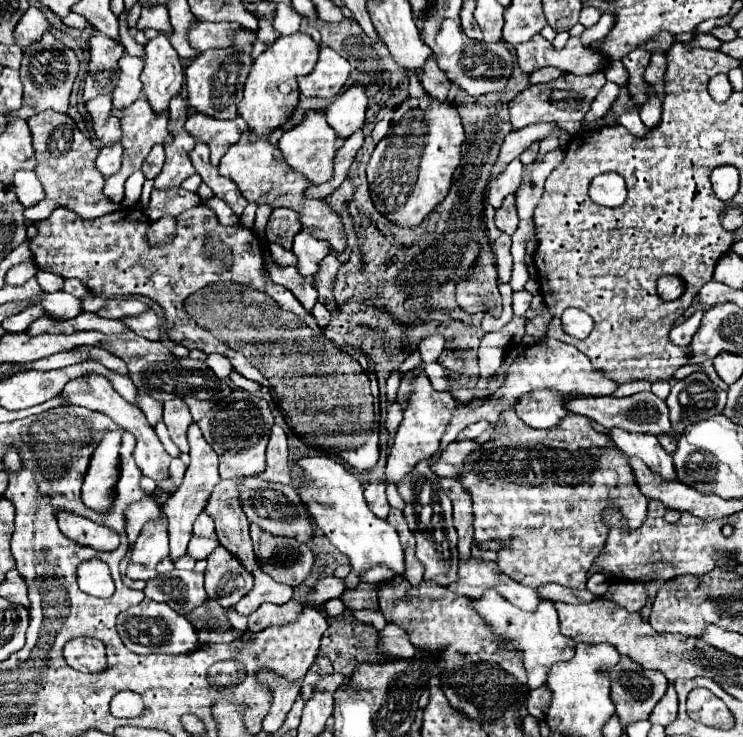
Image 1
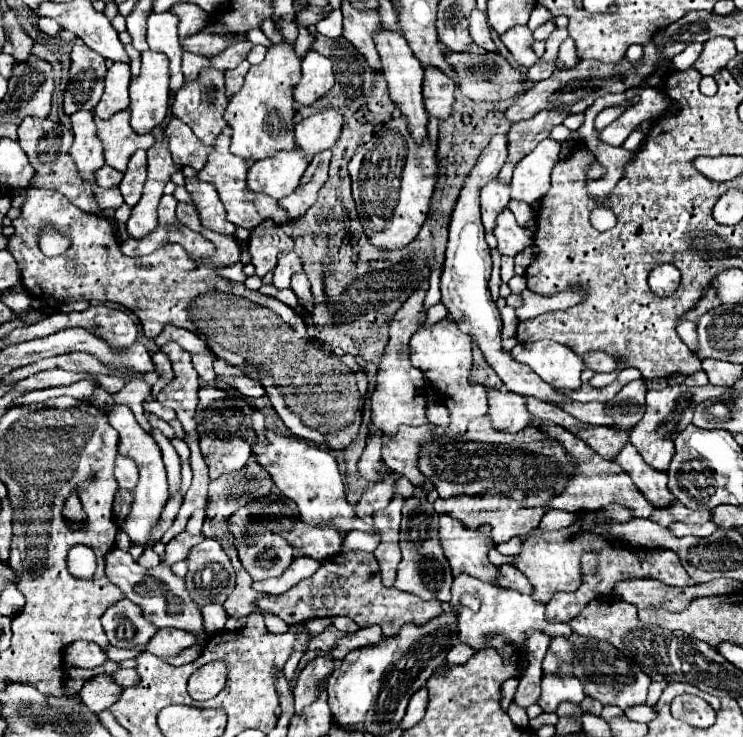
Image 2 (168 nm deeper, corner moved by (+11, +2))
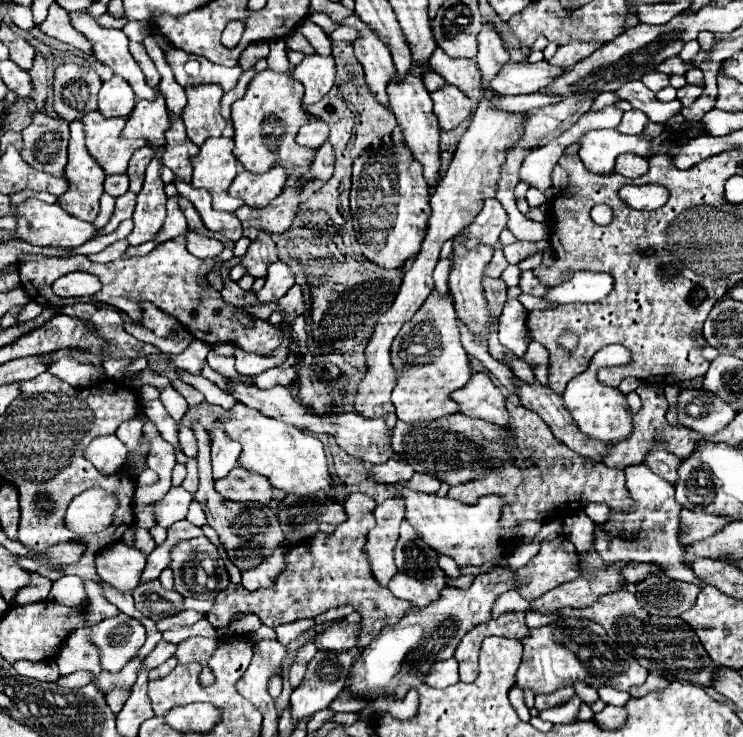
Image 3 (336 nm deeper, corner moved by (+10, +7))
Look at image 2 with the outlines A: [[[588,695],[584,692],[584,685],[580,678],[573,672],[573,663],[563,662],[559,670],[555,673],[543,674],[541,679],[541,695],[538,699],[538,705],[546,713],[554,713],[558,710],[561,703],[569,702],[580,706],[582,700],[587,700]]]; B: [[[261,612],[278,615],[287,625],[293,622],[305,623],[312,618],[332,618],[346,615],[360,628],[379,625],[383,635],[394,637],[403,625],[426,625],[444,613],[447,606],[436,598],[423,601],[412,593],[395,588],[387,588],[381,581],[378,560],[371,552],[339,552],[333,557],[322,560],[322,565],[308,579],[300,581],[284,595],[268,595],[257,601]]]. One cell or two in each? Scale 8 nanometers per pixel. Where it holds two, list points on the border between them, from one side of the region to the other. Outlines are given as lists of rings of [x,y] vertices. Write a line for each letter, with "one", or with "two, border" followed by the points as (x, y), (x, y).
A: one
B: one

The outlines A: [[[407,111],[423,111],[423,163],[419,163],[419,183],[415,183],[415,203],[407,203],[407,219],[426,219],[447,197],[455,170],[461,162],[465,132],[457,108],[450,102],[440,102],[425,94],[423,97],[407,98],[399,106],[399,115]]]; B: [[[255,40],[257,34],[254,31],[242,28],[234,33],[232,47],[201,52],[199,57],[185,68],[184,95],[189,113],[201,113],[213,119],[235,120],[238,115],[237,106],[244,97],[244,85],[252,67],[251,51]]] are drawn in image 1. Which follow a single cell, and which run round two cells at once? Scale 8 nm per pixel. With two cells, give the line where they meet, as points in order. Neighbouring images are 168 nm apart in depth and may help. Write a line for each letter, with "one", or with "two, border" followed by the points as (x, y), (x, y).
A: one
B: one

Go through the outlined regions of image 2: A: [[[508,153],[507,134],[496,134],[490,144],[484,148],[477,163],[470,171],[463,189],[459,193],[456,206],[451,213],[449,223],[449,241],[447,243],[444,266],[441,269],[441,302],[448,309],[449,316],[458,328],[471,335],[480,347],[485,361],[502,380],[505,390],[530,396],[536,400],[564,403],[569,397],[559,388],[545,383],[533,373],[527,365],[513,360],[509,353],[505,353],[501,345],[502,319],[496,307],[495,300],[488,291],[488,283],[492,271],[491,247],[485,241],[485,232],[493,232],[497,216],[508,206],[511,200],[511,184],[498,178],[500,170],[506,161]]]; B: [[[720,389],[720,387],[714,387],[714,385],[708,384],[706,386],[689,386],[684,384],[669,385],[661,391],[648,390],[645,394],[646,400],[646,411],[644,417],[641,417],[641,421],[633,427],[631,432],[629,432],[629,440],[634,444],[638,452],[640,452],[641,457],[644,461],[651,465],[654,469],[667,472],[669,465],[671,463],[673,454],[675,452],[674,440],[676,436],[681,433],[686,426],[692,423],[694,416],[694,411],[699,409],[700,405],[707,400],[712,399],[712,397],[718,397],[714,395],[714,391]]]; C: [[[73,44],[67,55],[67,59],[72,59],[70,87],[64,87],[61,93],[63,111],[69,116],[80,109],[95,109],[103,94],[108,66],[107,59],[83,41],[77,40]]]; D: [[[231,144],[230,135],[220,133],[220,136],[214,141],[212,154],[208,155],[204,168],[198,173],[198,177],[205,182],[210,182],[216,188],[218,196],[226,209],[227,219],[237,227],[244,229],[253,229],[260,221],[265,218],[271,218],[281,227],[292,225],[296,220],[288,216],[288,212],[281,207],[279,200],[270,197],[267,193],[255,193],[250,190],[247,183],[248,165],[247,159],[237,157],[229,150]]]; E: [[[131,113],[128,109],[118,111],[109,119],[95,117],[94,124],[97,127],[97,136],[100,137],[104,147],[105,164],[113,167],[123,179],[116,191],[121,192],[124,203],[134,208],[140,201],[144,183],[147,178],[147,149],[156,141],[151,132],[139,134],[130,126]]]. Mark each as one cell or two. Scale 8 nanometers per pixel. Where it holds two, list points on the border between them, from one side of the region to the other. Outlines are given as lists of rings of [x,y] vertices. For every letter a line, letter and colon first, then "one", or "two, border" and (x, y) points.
A: two, border (497, 178), (492, 178), (480, 190), (478, 196), (480, 220), (486, 230)
B: one
C: one
D: one
E: two, border (146, 150), (138, 148), (129, 157), (123, 174)

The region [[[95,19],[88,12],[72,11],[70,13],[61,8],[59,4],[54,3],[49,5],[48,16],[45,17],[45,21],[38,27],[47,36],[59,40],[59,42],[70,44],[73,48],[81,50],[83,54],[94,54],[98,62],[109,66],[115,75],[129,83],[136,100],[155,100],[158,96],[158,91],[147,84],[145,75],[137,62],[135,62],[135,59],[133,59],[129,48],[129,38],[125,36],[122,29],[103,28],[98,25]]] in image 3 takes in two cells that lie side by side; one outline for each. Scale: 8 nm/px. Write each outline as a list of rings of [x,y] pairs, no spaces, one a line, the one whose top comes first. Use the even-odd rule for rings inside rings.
[[[57,3],[49,5],[48,16],[45,17],[45,21],[38,27],[47,36],[59,40],[59,42],[70,44],[73,48],[81,50],[83,54],[94,54],[92,41],[89,41],[84,34],[74,28],[70,12],[61,8]]]
[[[72,11],[70,13],[70,18],[74,28],[76,28],[78,32],[81,32],[81,34],[84,34],[89,41],[92,41],[94,46],[94,57],[97,58],[96,60],[101,62],[101,64],[109,66],[115,75],[121,77],[126,83],[129,83],[136,100],[153,101],[157,98],[157,89],[154,89],[147,84],[145,75],[137,62],[135,62],[135,59],[133,59],[133,55],[131,55],[129,48],[130,40],[125,36],[122,29],[103,28],[98,25],[95,20],[96,18],[93,18],[90,13],[84,11]]]

